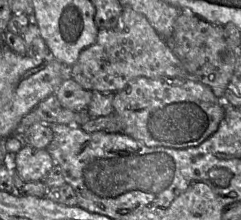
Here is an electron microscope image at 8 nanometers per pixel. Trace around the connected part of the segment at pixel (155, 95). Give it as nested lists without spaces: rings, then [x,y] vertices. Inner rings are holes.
[[[138,77],[131,82],[128,83],[128,85],[118,91],[115,92],[112,99],[112,105],[113,105],[113,113],[117,115],[121,122],[123,123],[123,133],[143,142],[144,144],[148,146],[165,146],[170,148],[188,148],[188,147],[194,147],[198,146],[201,143],[203,143],[205,140],[207,140],[211,135],[213,135],[221,121],[223,120],[225,116],[225,102],[222,100],[222,98],[218,98],[214,95],[213,91],[206,85],[203,85],[199,81],[195,80],[194,78],[148,78],[148,77]]]

